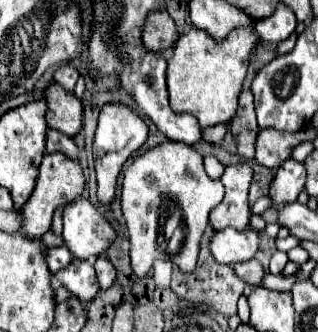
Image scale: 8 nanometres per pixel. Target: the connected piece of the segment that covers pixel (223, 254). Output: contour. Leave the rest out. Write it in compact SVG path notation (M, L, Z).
M225 228L221 232L215 232L209 240L209 250L213 252L213 258L229 266L253 258L257 248L259 236L253 230L239 232L235 228Z

